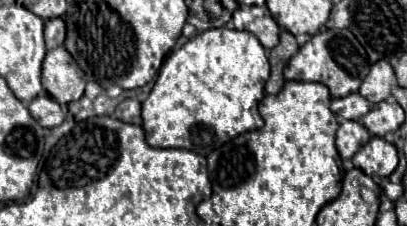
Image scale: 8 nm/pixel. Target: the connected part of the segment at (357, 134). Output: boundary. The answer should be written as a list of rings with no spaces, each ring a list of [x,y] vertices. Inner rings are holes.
[[[341,121],[337,129],[337,151],[343,159],[351,159],[365,141],[371,139],[371,133],[361,125],[361,121]]]

